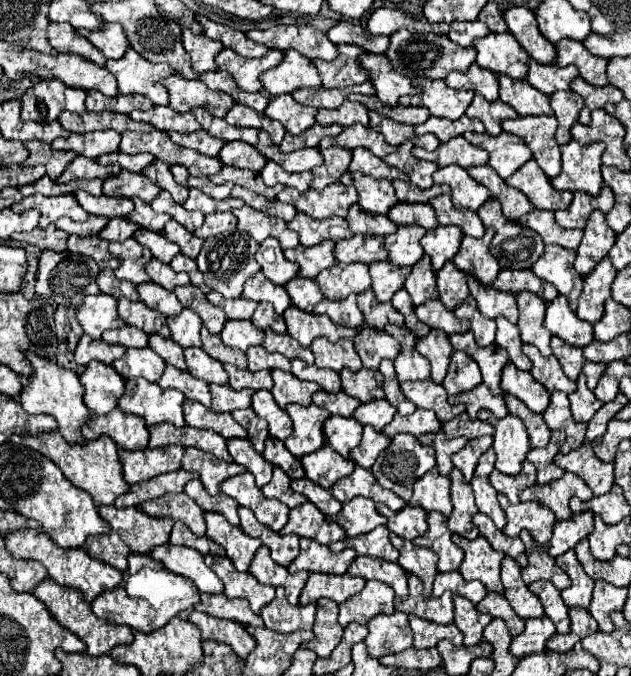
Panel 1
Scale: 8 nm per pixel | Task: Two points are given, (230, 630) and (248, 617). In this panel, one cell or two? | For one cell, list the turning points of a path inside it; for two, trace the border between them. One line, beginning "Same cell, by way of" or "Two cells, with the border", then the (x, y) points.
Two cells, with the border (194, 608), (197, 611), (208, 613), (213, 617), (218, 617), (221, 619), (232, 619), (237, 621), (237, 623), (241, 623), (241, 625), (246, 626)

